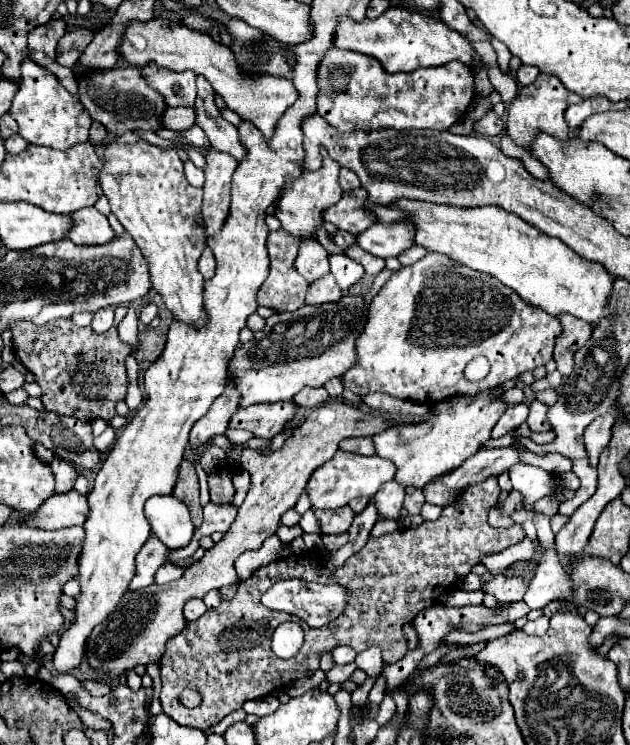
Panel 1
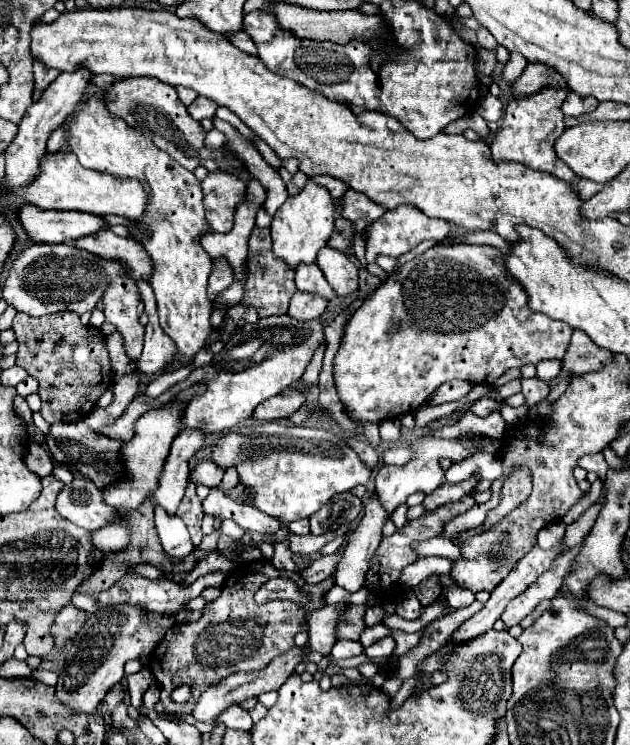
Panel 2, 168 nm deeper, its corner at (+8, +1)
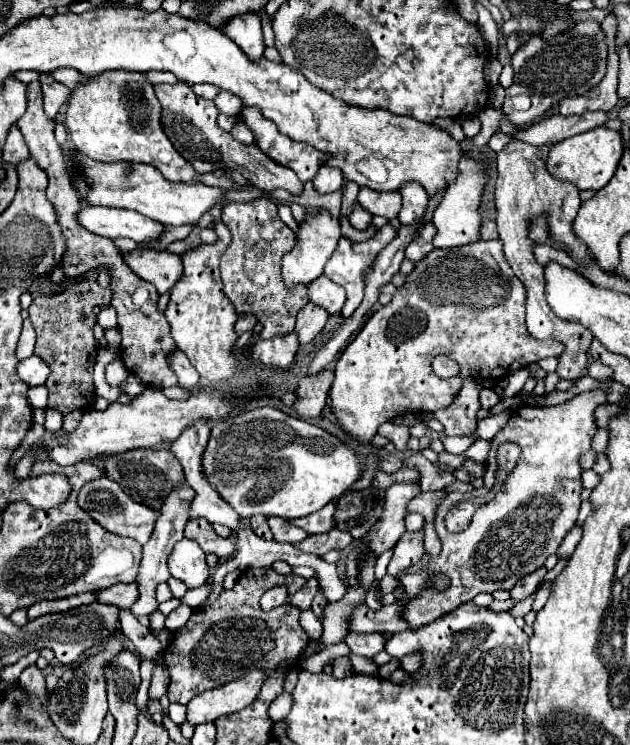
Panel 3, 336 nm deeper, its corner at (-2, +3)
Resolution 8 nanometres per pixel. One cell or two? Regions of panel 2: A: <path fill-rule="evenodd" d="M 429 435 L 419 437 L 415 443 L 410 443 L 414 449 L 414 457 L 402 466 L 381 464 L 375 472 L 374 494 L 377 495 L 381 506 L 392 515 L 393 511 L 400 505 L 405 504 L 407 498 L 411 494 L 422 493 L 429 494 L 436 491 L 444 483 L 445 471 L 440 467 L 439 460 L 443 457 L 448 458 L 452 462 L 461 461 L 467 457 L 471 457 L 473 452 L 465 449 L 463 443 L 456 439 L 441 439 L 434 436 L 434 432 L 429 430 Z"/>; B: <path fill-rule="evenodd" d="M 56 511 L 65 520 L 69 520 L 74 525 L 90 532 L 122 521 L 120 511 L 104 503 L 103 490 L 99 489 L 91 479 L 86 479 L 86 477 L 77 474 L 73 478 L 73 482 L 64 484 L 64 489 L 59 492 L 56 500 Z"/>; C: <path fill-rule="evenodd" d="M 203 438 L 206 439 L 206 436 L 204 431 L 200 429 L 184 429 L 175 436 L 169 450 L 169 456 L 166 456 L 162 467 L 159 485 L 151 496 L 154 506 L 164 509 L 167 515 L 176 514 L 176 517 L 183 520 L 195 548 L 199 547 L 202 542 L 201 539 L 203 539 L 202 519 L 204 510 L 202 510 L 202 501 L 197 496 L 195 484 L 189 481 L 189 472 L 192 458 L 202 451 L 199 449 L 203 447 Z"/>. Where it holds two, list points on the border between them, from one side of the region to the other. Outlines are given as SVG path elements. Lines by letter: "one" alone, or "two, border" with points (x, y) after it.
A: one
B: one
C: two, border (189, 481), (186, 484), (176, 513)

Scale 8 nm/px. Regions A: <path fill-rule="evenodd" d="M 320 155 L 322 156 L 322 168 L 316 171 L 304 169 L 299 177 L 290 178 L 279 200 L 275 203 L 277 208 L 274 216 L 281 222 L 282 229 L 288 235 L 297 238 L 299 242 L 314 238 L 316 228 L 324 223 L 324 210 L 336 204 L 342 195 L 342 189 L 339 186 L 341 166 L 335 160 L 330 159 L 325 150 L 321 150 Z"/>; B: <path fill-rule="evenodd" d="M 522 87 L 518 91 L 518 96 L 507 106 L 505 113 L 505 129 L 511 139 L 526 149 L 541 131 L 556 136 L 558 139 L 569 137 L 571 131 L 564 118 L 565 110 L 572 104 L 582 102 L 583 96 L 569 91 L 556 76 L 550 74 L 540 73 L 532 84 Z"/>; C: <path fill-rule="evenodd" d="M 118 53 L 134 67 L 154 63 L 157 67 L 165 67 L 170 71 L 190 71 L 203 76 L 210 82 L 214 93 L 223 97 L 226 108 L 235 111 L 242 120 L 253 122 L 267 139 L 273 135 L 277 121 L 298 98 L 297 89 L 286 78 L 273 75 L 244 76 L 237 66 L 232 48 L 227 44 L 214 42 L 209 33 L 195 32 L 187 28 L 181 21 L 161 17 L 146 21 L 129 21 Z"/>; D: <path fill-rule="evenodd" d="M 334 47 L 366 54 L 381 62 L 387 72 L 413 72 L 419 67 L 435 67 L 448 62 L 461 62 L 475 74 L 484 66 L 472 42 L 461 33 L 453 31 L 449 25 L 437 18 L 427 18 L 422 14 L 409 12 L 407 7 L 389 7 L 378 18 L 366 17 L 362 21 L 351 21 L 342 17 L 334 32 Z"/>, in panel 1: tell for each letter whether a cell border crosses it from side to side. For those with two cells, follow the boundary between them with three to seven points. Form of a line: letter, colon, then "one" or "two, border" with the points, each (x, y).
A: one
B: one
C: one
D: one

